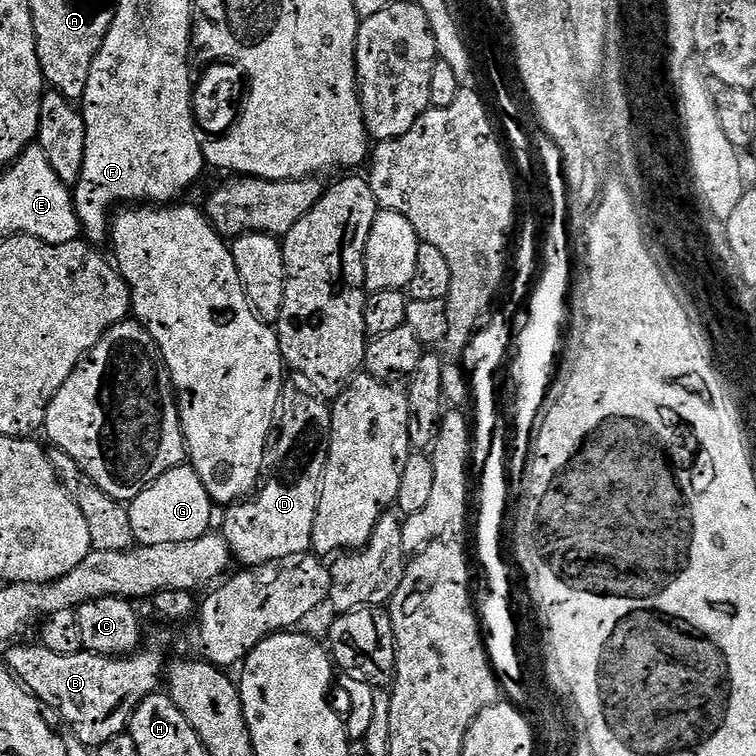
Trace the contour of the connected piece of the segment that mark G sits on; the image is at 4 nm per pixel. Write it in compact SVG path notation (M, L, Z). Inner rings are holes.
M183 463L177 468L166 470L162 478L146 486L146 490L135 496L127 509L135 543L149 548L190 542L209 535L214 505L206 486L202 486L202 478L198 478L191 466Z

